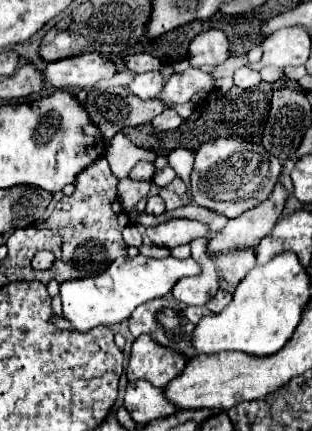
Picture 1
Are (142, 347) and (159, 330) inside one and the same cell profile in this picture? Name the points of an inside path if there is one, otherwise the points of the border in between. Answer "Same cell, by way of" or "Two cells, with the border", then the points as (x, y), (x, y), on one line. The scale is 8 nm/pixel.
Two cells, with the border (136, 339), (143, 334), (148, 334), (155, 342), (162, 344), (164, 347), (178, 350), (188, 356)

